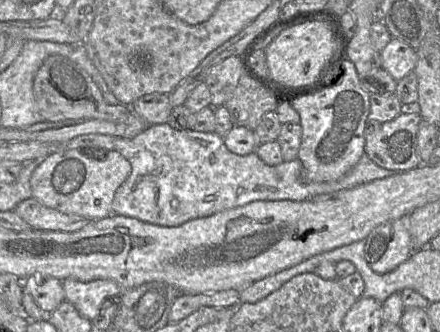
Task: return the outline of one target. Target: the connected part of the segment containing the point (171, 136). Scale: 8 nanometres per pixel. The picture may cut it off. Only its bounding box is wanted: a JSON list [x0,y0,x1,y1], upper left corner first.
[112,123,399,227]

